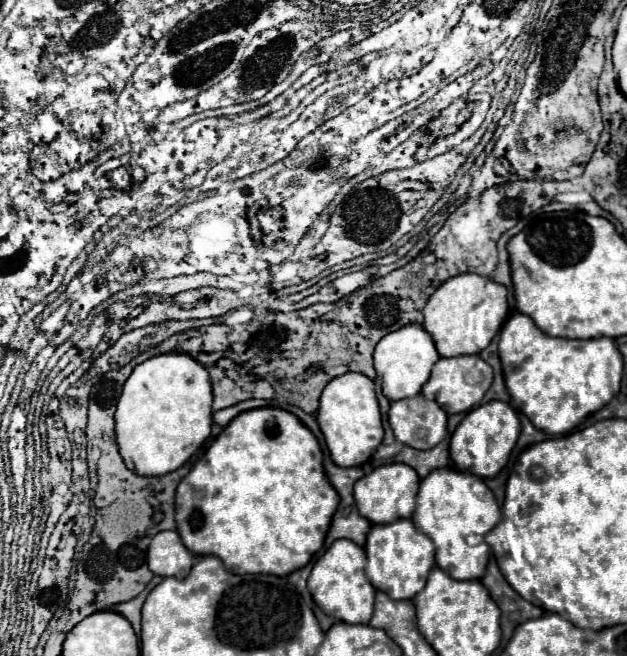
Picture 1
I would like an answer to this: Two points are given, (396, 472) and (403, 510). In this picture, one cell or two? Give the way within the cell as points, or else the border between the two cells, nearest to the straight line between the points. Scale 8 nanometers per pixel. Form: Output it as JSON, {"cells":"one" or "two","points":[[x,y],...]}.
{"cells":"one","points":[[401,468],[407,499]]}

